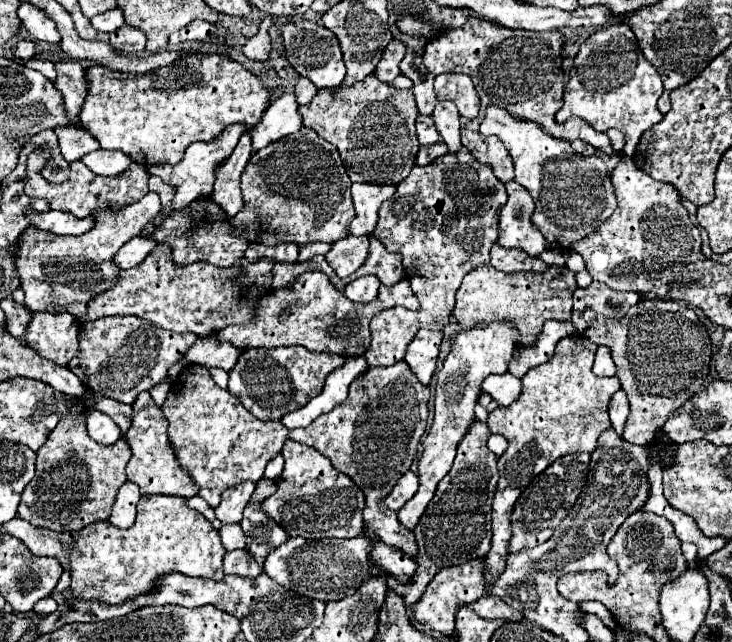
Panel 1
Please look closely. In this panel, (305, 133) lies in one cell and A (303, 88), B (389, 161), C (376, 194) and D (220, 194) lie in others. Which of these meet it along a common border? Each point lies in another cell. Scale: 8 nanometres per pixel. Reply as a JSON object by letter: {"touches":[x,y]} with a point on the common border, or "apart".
{"A":"apart","B":{"touches":[335,147]},"C":{"touches":[353,207]},"D":{"touches":[240,189]}}

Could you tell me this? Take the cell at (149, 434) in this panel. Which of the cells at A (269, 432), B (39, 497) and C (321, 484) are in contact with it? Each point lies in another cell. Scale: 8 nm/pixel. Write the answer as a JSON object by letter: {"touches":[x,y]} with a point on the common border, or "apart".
{"A":{"touches":[175,452]},"B":{"touches":[129,458]},"C":"apart"}

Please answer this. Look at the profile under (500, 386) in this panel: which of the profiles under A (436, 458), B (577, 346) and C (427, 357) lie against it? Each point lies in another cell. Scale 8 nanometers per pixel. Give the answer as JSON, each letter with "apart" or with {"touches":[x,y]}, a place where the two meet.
{"A":{"touches":[489,376]},"B":{"touches":[518,397]},"C":"apart"}

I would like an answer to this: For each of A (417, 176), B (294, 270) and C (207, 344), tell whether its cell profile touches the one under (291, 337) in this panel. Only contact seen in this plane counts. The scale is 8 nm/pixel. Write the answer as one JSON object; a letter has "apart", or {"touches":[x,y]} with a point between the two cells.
{"A":{"touches":[394,308]},"B":{"touches":[290,285]},"C":{"touches":[228,341]}}

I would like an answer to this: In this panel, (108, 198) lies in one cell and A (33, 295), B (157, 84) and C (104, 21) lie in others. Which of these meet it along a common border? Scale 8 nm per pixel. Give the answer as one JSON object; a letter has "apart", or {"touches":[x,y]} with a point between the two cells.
{"A":{"touches":[122,207]},"B":{"touches":[139,163]},"C":"apart"}

